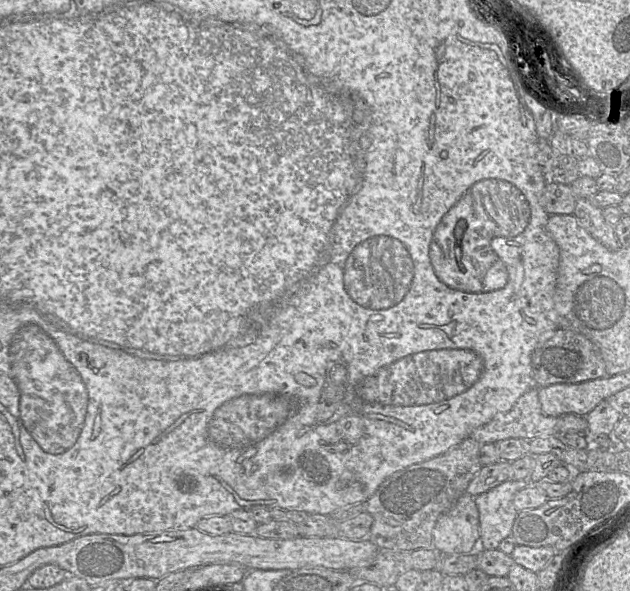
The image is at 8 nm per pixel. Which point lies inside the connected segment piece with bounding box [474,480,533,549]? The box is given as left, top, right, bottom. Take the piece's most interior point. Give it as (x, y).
(497, 513)

